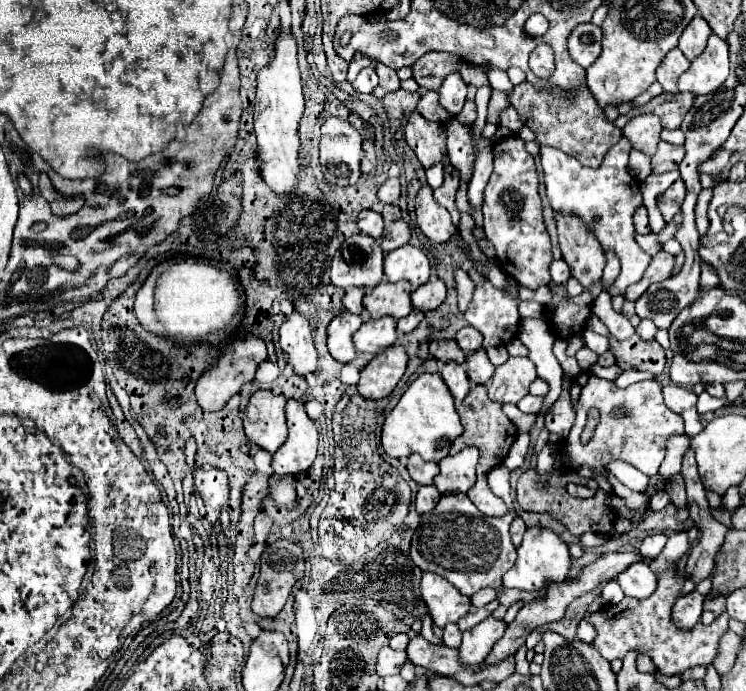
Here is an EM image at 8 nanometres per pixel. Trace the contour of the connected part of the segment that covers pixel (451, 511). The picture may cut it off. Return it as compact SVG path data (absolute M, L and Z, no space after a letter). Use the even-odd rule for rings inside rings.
M497 465L497 469L491 469L487 473L487 483L491 493L501 497L507 505L507 513L501 517L487 517L481 511L475 509L475 505L469 501L465 493L451 493L443 495L433 511L421 515L421 525L415 529L413 541L411 541L411 559L421 571L431 571L441 577L445 577L455 589L459 589L463 595L471 597L483 587L501 587L503 573L509 571L511 565L515 565L515 547L511 543L509 525L517 517L513 509L513 499L509 495L509 469L505 465ZM447 563L471 563L475 567L487 565L489 569L447 569Z

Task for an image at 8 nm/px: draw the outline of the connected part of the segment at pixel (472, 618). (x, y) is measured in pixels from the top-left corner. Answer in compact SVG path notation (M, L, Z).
M491 601L489 605L485 605L485 607L471 607L469 609L469 613L457 623L459 625L459 629L461 631L469 631L473 625L477 625L477 623L481 623L483 619L487 619L491 613L493 613L493 609L497 609L497 605L499 605L499 601Z

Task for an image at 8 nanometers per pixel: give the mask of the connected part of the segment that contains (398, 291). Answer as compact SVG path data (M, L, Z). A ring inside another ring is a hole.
M381 281L381 285L373 287L365 299L363 299L365 309L371 313L371 317L383 317L391 315L395 319L407 317L413 311L411 305L411 285L409 281Z

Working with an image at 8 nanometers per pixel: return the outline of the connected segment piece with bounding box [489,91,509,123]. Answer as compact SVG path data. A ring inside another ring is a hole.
M493 91L491 101L489 101L489 113L493 113L493 123L497 123L497 113L501 109L505 109L509 105L509 101L505 99L505 95L501 91Z

